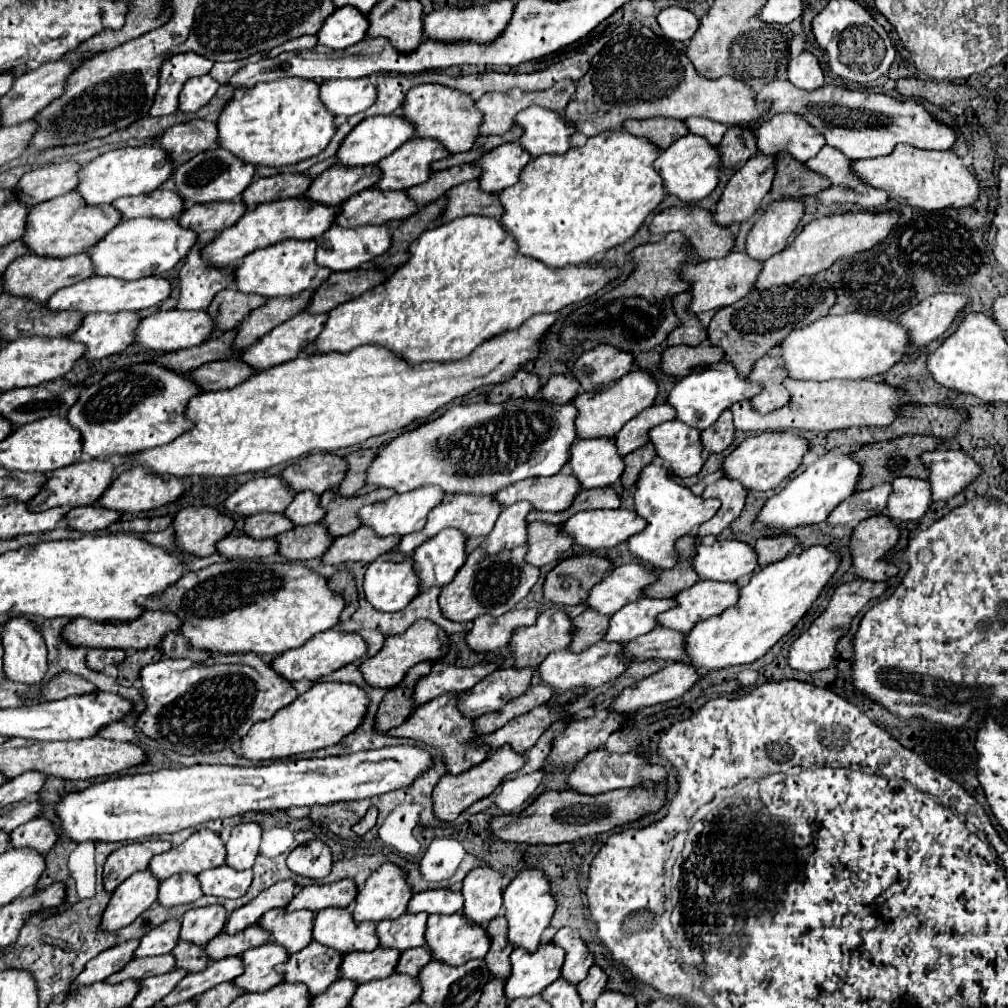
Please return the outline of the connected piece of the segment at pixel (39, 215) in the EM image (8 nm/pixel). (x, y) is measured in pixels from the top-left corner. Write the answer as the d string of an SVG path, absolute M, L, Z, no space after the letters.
M72 191L30 209L28 227L22 241L36 255L68 257L68 255L90 251L92 245L96 245L96 241L100 241L108 231L112 231L120 221L122 215L112 205L102 205L102 207L88 205L78 191Z

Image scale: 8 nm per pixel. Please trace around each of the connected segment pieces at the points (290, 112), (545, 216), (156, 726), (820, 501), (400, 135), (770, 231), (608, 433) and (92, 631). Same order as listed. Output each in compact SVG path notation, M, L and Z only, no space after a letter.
M286 77L260 83L240 99L224 107L218 121L220 145L230 149L242 161L254 165L290 165L310 159L326 149L336 133L334 115L320 99L320 83L302 77Z
M604 131L594 135L582 147L572 147L564 155L540 155L532 159L520 181L500 193L504 205L502 225L518 241L518 249L548 267L564 267L590 261L596 253L604 253L630 239L644 219L666 199L662 177L654 169L660 149L644 139L626 131Z
M254 653L252 665L204 665L164 657L142 669L140 683L146 711L136 721L138 729L160 741L164 749L182 755L234 749L254 723L274 717L278 709L290 705L298 697L294 685Z
M828 451L820 455L816 463L812 463L802 475L794 477L780 493L770 497L770 501L762 507L758 519L766 523L770 529L794 529L798 525L822 523L834 507L838 507L846 497L856 491L860 479L860 463L850 453L834 453Z
M398 113L392 115L374 115L364 119L362 123L358 123L352 133L344 139L344 143L338 149L338 161L346 167L356 167L356 165L372 165L378 163L380 159L392 155L400 145L404 145L406 141L410 141L416 133L416 127L404 119Z
M792 197L774 199L748 233L746 253L752 255L752 259L760 261L766 261L772 255L780 253L786 247L788 237L796 229L802 215L804 215L802 201Z
M636 369L624 375L620 381L614 381L606 389L600 391L584 391L580 393L572 403L578 409L576 417L576 431L580 439L588 437L614 437L622 425L626 425L632 417L636 417L640 411L654 405L654 399L658 395L658 385L650 371Z
M146 611L144 617L130 621L130 623L98 623L92 619L74 619L72 623L66 625L64 629L64 637L72 643L72 645L84 645L86 648L105 648L105 649L148 649L148 647L158 647L162 637L170 631L178 631L182 627L182 621L168 611Z

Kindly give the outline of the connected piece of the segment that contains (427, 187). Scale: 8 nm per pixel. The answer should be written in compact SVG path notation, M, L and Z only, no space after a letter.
M470 163L470 165L460 165L460 167L452 167L446 171L436 171L432 173L432 177L426 183L420 183L412 189L408 189L406 193L418 203L418 205L426 205L430 201L436 201L438 197L444 197L452 187L470 181L470 179L478 179L482 175L480 167Z

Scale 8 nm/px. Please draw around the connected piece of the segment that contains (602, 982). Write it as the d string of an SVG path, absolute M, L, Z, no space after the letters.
M592 965L588 977L578 983L578 991L580 991L582 1001L584 1003L596 1001L600 997L600 993L606 989L606 983L608 983L608 975L598 965Z

